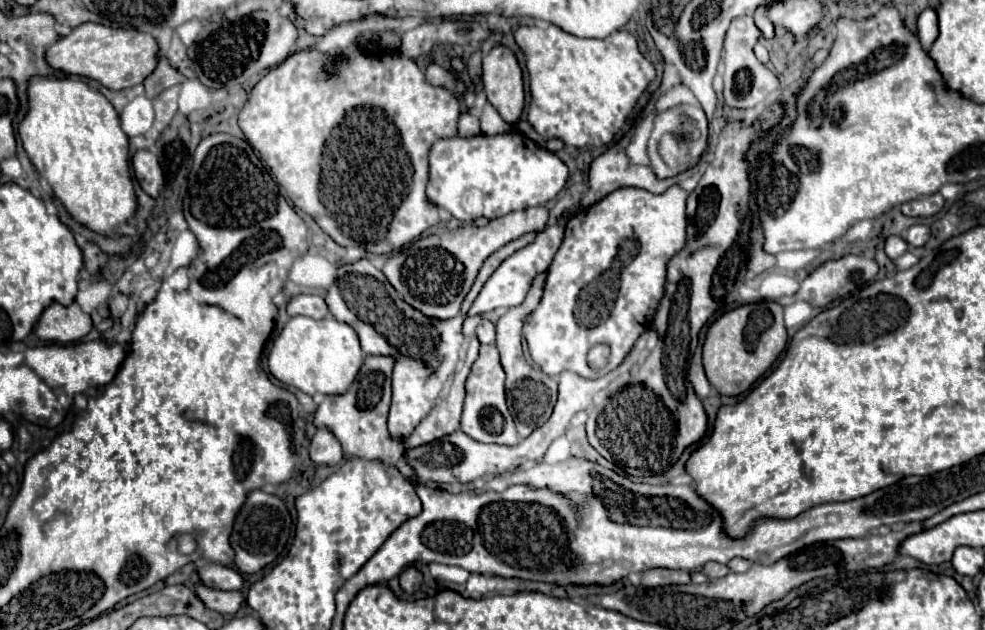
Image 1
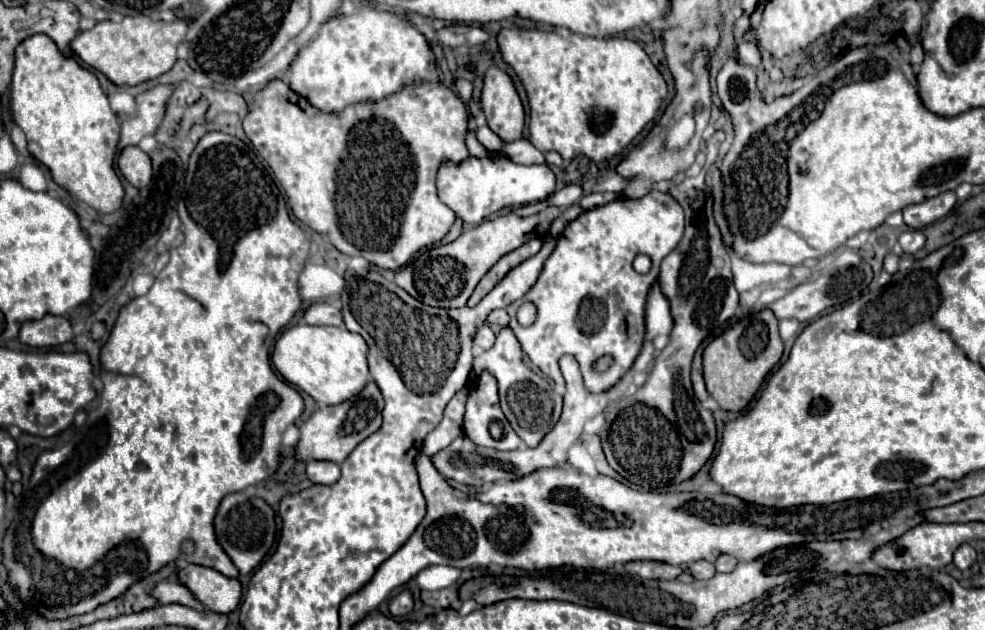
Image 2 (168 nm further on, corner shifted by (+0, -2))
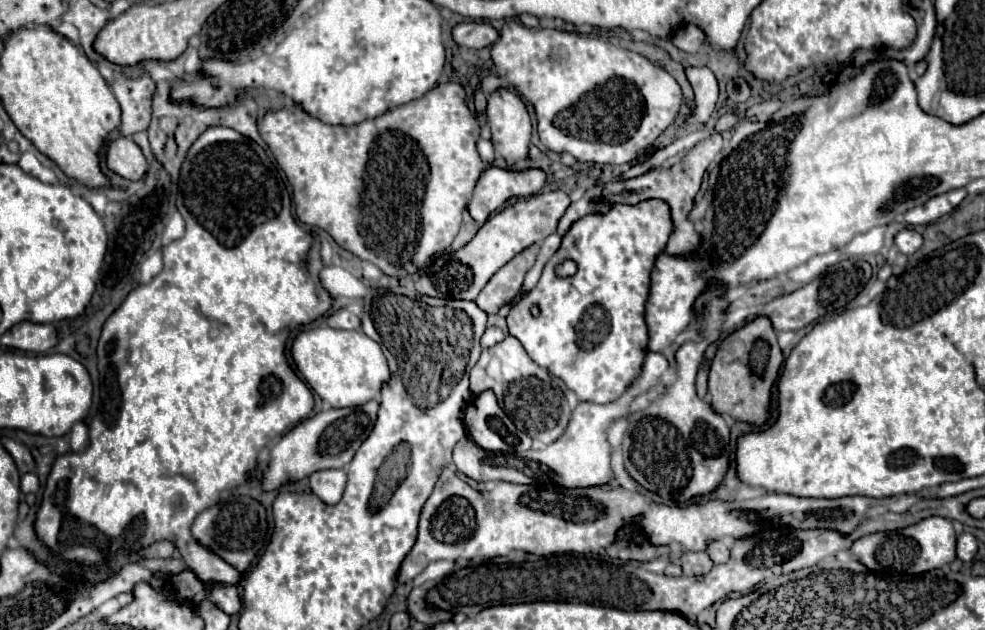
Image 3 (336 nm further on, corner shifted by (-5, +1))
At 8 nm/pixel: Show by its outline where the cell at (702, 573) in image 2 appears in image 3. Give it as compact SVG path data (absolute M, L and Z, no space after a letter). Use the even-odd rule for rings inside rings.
M683 552L681 554L681 568L685 576L703 576L713 568L711 558L707 552Z

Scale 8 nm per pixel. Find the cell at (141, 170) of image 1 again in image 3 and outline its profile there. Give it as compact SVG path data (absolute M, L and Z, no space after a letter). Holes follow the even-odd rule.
M115 138L107 146L107 168L127 180L139 180L147 172L147 160L131 138Z

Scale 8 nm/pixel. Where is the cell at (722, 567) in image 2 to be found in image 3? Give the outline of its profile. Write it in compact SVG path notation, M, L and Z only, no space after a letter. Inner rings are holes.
M715 540L715 542L709 542L707 554L709 554L709 558L711 558L715 564L721 564L721 562L727 562L727 558L729 558L729 548L727 548L725 542Z

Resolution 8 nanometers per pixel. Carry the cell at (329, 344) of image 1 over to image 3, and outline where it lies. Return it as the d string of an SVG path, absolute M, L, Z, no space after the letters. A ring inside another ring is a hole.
M329 326L303 330L295 338L291 354L307 384L333 408L361 406L377 398L391 378L381 346L359 330L335 330Z

